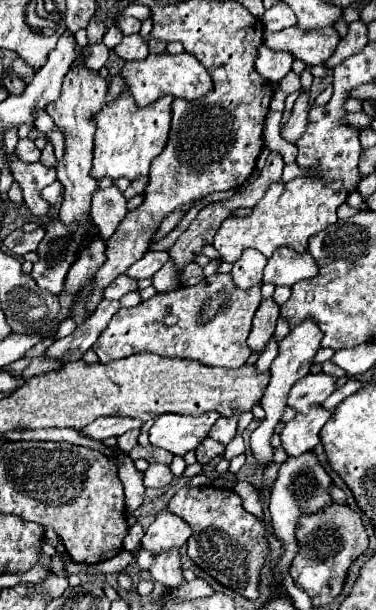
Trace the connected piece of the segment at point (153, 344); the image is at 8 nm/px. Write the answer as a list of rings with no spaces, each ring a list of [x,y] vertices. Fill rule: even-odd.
[[[213,274],[207,278],[207,282],[201,282],[197,286],[183,286],[181,290],[165,294],[159,292],[151,300],[141,302],[135,308],[119,308],[119,312],[107,324],[105,332],[99,334],[97,342],[93,344],[93,350],[99,356],[101,364],[121,360],[137,352],[153,352],[169,358],[199,360],[205,366],[239,368],[247,362],[251,354],[251,348],[247,346],[247,336],[251,332],[251,320],[255,316],[255,308],[259,308],[259,302],[261,302],[261,286],[239,290],[233,284],[231,274]],[[217,292],[227,292],[233,298],[229,306],[223,306],[213,320],[201,324],[199,322],[201,304]],[[165,314],[175,314],[179,322],[167,328],[165,324],[161,324],[161,318]]]

